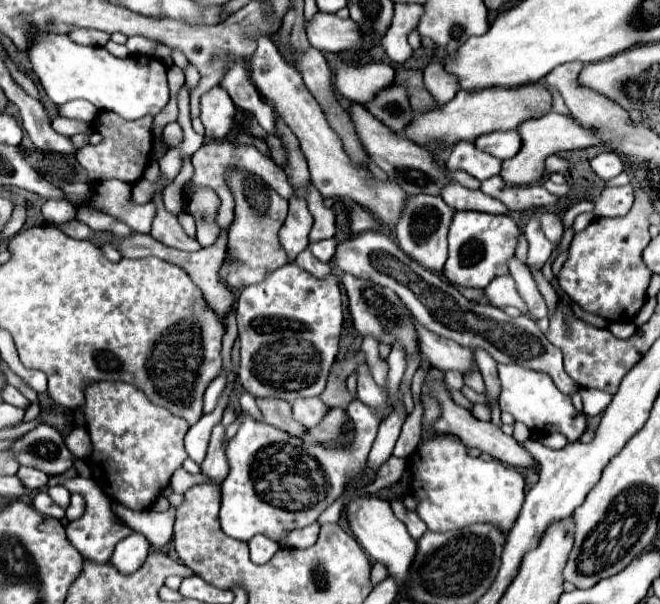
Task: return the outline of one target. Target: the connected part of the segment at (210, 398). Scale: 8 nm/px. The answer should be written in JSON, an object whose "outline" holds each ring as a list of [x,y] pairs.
{"outline":[[[219,375],[217,379],[211,381],[211,385],[205,391],[205,407],[203,407],[203,413],[211,413],[217,407],[217,401],[219,401],[219,397],[221,397],[221,393],[223,393],[225,387],[227,387],[225,375]]]}

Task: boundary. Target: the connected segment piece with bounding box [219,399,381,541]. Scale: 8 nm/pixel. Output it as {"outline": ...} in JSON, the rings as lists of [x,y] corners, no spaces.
{"outline":[[[359,399],[349,403],[347,413],[353,413],[355,439],[343,448],[303,443],[303,439],[247,415],[225,449],[229,475],[221,483],[219,517],[223,533],[239,541],[263,533],[279,541],[287,531],[313,523],[343,493],[343,487],[361,475],[379,429],[379,415]]]}

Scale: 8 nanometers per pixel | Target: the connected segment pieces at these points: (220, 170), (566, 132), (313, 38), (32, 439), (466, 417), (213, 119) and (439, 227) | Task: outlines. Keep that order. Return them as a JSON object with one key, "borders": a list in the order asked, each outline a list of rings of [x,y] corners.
{"borders":[[[[213,141],[213,143],[207,143],[207,145],[201,145],[199,151],[193,153],[191,157],[191,163],[195,167],[195,173],[193,177],[189,179],[187,183],[187,189],[189,187],[211,187],[219,199],[221,199],[221,205],[219,205],[219,215],[215,215],[215,223],[219,223],[219,227],[229,227],[231,221],[233,221],[233,193],[227,185],[227,171],[251,171],[255,175],[259,175],[269,187],[273,187],[281,197],[284,199],[290,199],[293,189],[289,187],[287,183],[287,177],[283,173],[281,167],[277,167],[271,159],[263,157],[255,145],[249,145],[249,143],[239,143],[239,141]]],[[[547,111],[541,117],[523,121],[517,127],[517,131],[521,137],[521,149],[517,151],[517,155],[503,161],[503,171],[501,171],[503,181],[509,185],[529,185],[529,183],[539,181],[545,171],[545,159],[553,153],[569,151],[569,149],[585,149],[585,147],[599,143],[599,139],[593,135],[593,131],[581,127],[573,117],[565,117],[555,111]]],[[[317,11],[313,19],[305,21],[305,33],[311,47],[319,51],[339,53],[357,49],[361,43],[361,35],[357,25],[351,19],[339,19],[337,15]]],[[[39,423],[33,431],[13,441],[9,451],[17,463],[35,467],[47,475],[63,475],[75,461],[73,453],[65,447],[61,433],[47,423]]],[[[431,367],[431,369],[427,371],[427,381],[425,381],[425,383],[429,385],[431,395],[437,397],[437,401],[441,403],[441,409],[443,409],[439,421],[433,425],[433,429],[435,429],[437,433],[455,435],[455,437],[459,437],[467,447],[477,447],[477,449],[481,449],[483,453],[489,453],[491,457],[495,457],[495,459],[499,459],[499,461],[503,461],[503,463],[507,463],[507,465],[511,465],[511,467],[533,467],[533,465],[535,465],[535,459],[533,459],[513,437],[507,437],[507,435],[505,435],[497,425],[493,425],[493,423],[485,423],[485,421],[475,419],[467,409],[463,409],[463,407],[459,407],[459,405],[455,405],[455,403],[451,401],[449,391],[445,389],[445,383],[443,383],[443,371]]],[[[213,87],[201,97],[201,121],[209,139],[223,139],[235,129],[235,105],[221,87]]],[[[415,195],[409,197],[403,217],[395,227],[395,239],[399,247],[417,263],[433,273],[441,273],[447,259],[447,229],[451,223],[451,215],[455,211],[443,203],[441,197],[433,195]]]]}

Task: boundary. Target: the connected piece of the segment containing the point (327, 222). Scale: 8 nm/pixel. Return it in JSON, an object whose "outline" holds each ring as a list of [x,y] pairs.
{"outline":[[[309,185],[309,211],[311,215],[315,217],[315,223],[313,223],[313,229],[309,233],[309,241],[311,243],[317,243],[317,241],[323,241],[323,239],[331,239],[335,235],[335,215],[333,215],[333,209],[327,209],[323,205],[323,197],[321,193]]]}

